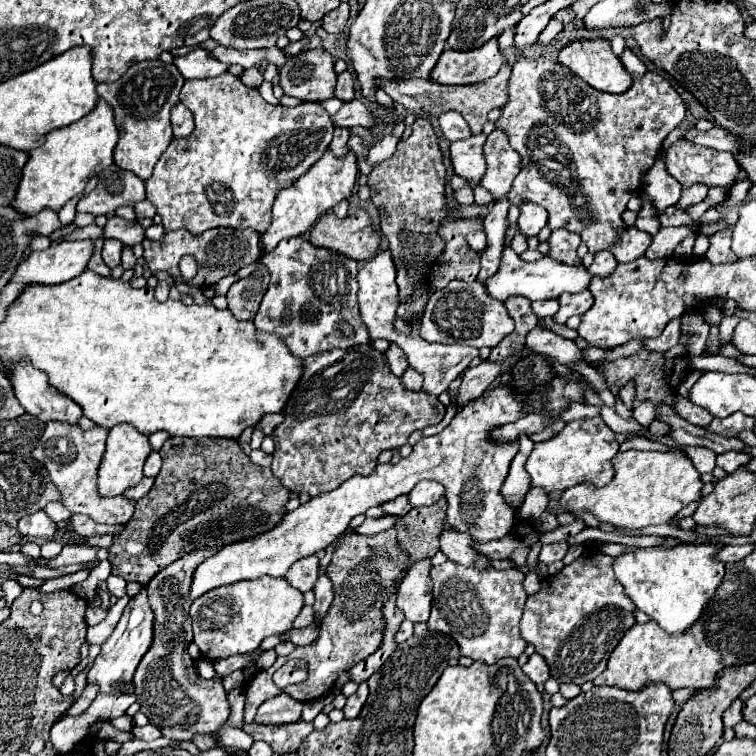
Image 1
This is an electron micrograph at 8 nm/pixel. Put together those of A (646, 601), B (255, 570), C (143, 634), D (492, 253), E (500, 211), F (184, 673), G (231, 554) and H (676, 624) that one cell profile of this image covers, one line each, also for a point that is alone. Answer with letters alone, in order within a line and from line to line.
A H
B G
C
D E
F

